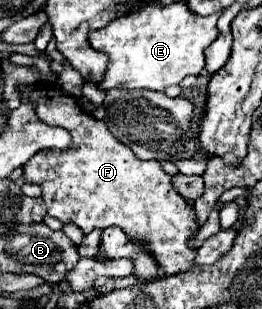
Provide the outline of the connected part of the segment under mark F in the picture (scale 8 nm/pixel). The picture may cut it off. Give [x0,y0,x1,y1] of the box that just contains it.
[16,84,198,274]

